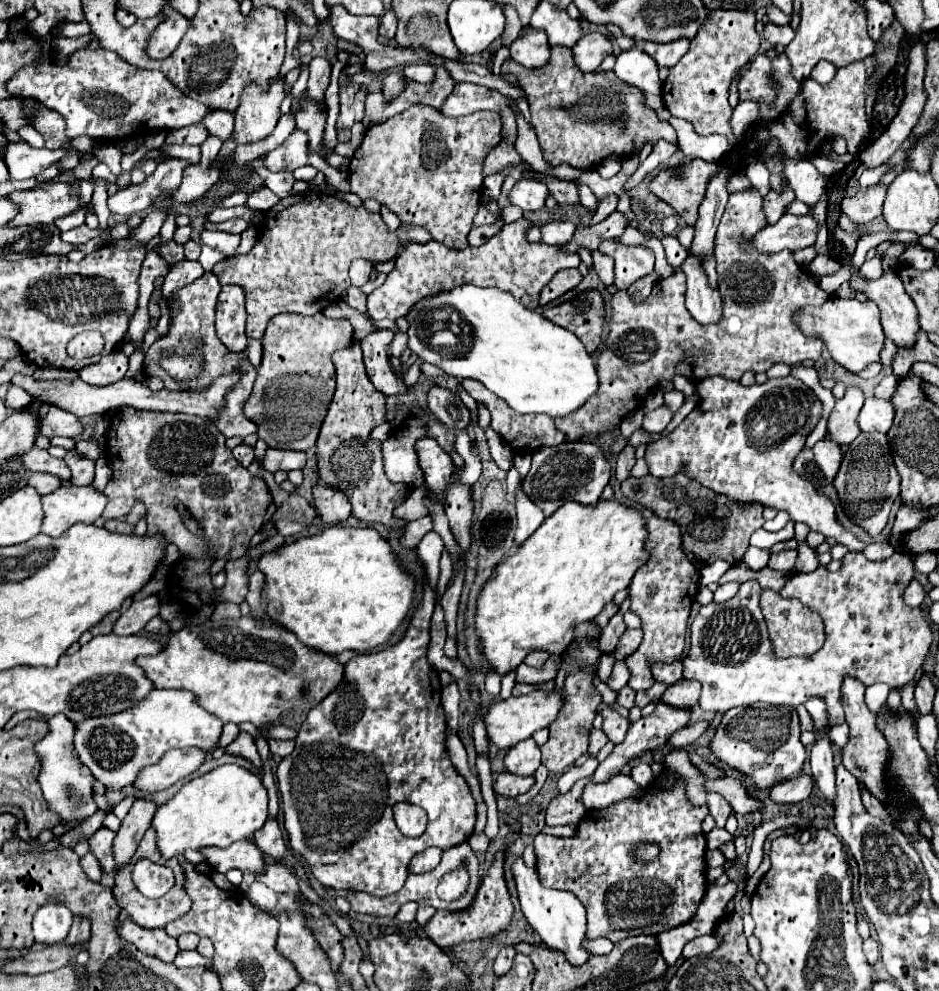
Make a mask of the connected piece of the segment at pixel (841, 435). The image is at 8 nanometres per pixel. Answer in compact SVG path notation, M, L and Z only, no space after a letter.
M857 385L847 387L845 395L837 399L831 415L829 415L829 433L827 437L837 441L839 445L849 445L861 431L857 425L859 411L863 407L865 395Z

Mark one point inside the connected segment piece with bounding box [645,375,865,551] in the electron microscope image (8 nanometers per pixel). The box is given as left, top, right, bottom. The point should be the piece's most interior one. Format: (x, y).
(743, 445)

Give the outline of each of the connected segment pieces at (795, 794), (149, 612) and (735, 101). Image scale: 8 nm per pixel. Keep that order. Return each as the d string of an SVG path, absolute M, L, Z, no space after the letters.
M797 775L785 783L779 783L775 785L771 791L769 791L769 799L773 803L801 803L805 801L809 795L811 795L811 789L813 789L813 779L809 775Z
M151 595L143 601L133 601L131 607L119 617L113 633L117 635L135 635L145 629L147 621L157 617L161 611L161 601L157 595Z
M747 63L743 69L741 69L741 73L739 73L739 77L735 77L735 79L732 80L731 85L729 86L729 104L732 108L735 108L739 104L739 94L738 94L738 85L739 85L739 79L741 79L741 75L749 69L749 65L751 63Z

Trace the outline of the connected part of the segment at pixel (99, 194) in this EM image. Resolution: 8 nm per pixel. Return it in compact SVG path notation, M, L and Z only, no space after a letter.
M91 175L91 181L95 182L91 204L99 219L99 229L106 232L109 230L107 222L111 215L111 212L109 211L107 206L107 199L109 196L107 193L106 184L108 180L96 178Z

